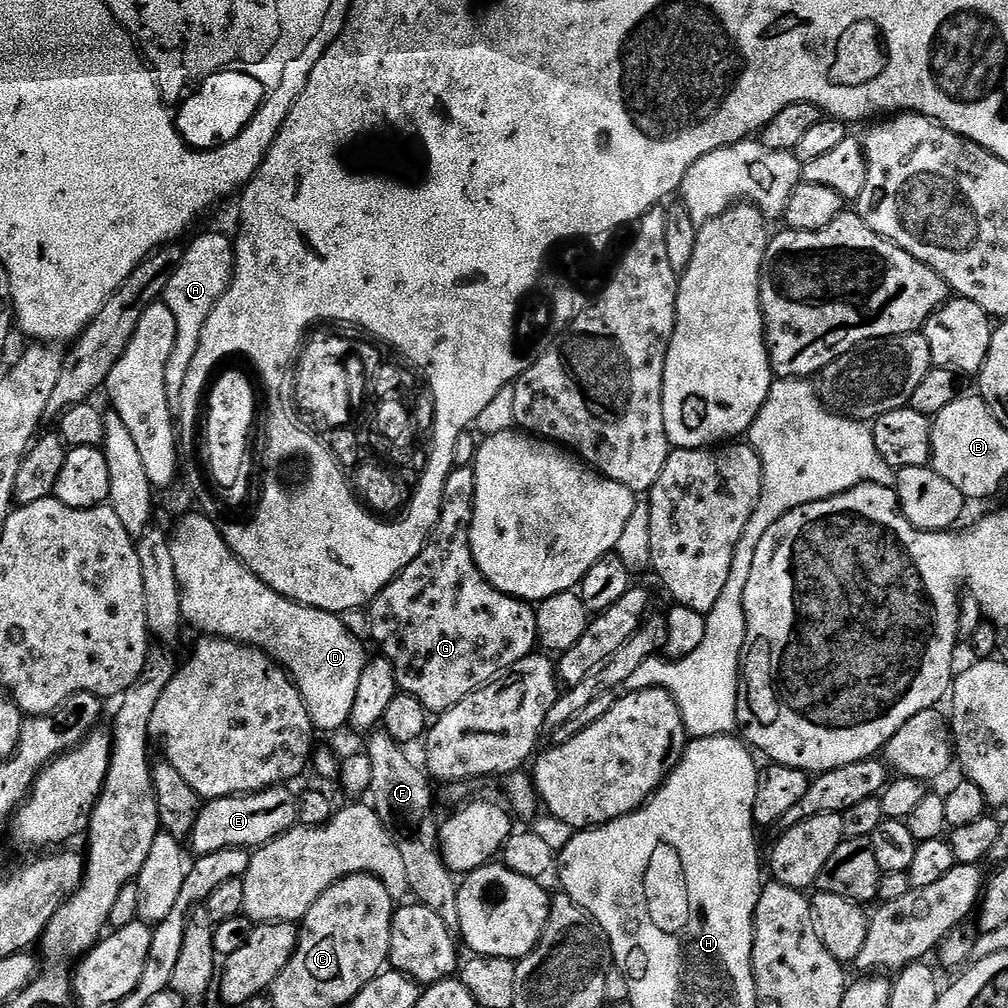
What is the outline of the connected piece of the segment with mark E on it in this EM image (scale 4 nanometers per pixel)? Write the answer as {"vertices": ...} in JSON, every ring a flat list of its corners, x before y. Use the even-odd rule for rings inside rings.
{"vertices":[[277,786,261,792,252,792,248,796,227,796,217,800,209,800,198,814,190,837,190,848,196,856,214,854,223,848,246,848,255,850,266,845,288,832,297,823,297,793,291,792,291,787]]}

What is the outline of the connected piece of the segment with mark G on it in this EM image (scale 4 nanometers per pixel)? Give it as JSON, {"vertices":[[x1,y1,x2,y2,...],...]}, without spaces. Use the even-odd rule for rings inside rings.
{"vertices":[[453,467,450,475,446,478,446,486,444,487,444,505,440,511,438,522,434,526,432,535,428,537,428,543,425,544,423,550,418,554,418,558,414,558,414,562,410,562,410,566,406,566,380,593,372,599,370,611,372,611,372,636,380,643,379,651,386,659,392,663,392,668,396,671,396,683,399,691,406,696,418,698,418,702,422,702,422,706,429,714,439,714,450,710,454,706,458,706,458,702,462,702,471,692,476,692,485,684,492,683,493,680,504,675,508,669,512,668,518,662,522,662,522,658,533,655,534,649,537,647,536,642,536,609,529,601,519,600,510,594,506,594,502,590,498,590,493,586,482,574,482,570,478,570,478,566,472,557,472,543,468,541,470,538,472,515,474,514,474,506,476,505,476,470,475,467,460,468]]}

